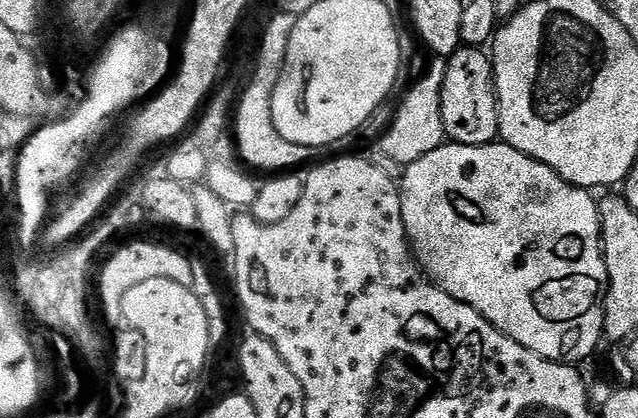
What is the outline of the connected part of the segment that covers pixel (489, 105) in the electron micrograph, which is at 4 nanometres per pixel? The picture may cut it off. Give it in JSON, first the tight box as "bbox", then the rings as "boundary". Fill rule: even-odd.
{"bbox":[441,46,498,147],"boundary":[[[462,46],[448,56],[441,86],[441,108],[446,136],[468,147],[482,147],[498,138],[497,87],[493,83],[493,61],[484,50]]]}

